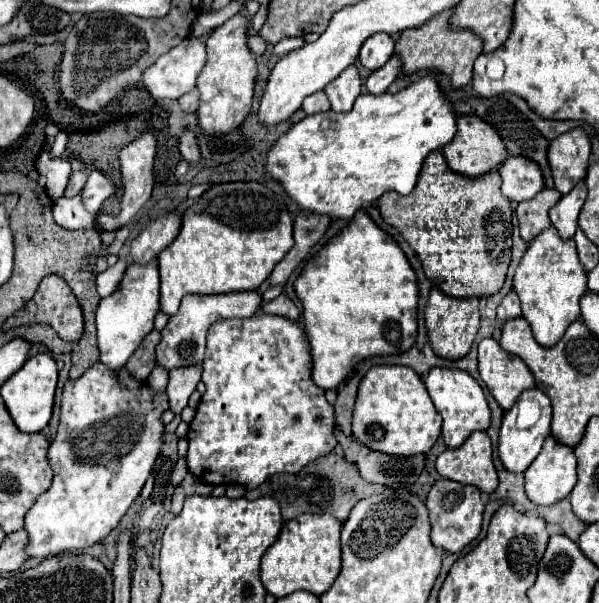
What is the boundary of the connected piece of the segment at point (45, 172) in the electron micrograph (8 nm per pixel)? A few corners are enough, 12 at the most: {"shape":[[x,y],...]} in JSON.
{"shape":[[41,152],[37,170],[51,200],[61,198],[71,164]]}

